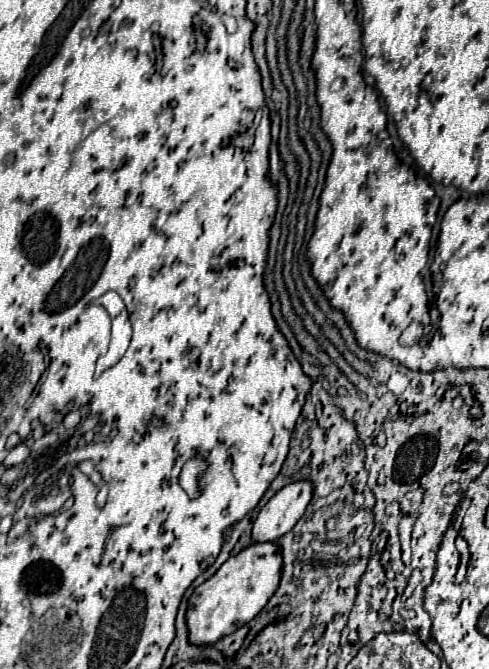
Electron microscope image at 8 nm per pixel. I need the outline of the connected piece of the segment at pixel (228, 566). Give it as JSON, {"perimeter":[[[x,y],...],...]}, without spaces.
{"perimeter":[[[257,542],[231,556],[209,580],[195,588],[189,598],[189,642],[195,646],[209,646],[251,622],[275,594],[281,578],[281,562],[281,550],[273,542]]]}

